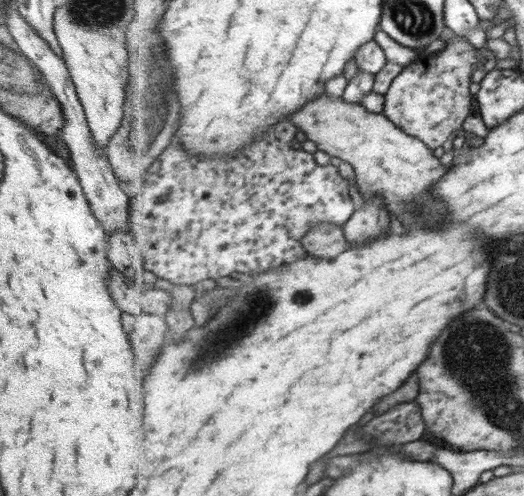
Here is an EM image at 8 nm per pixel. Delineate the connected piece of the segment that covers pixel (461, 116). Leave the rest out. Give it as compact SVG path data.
M456 34L437 54L421 54L416 61L403 68L385 93L384 115L389 116L398 127L417 136L430 149L442 147L454 131L463 129L465 121L472 116L474 99L470 93L472 73L483 67L487 60L481 58L477 47Z

